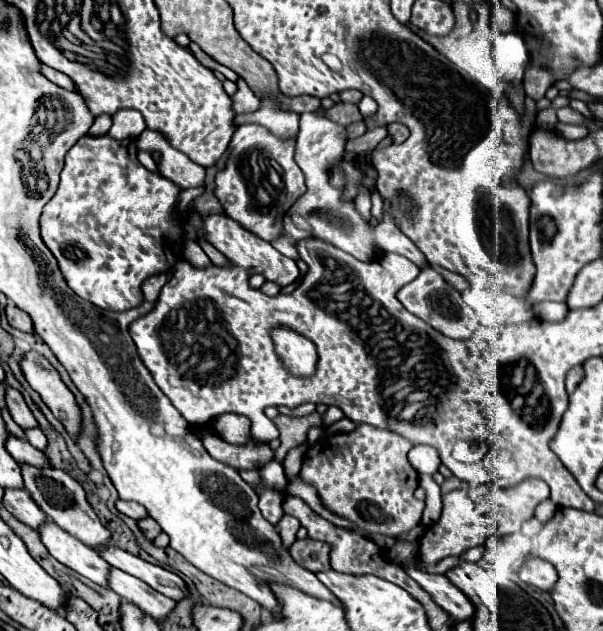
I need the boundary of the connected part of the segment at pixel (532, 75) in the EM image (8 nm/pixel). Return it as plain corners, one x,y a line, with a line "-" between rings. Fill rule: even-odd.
526,65
526,73
524,73
524,91
526,97
538,101
544,97
546,89
550,87
552,75
546,69
538,69
534,65

